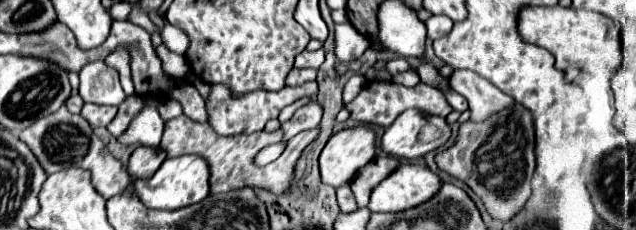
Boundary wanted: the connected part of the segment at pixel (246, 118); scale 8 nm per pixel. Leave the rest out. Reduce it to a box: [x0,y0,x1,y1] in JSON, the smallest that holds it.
[206,82,318,136]

